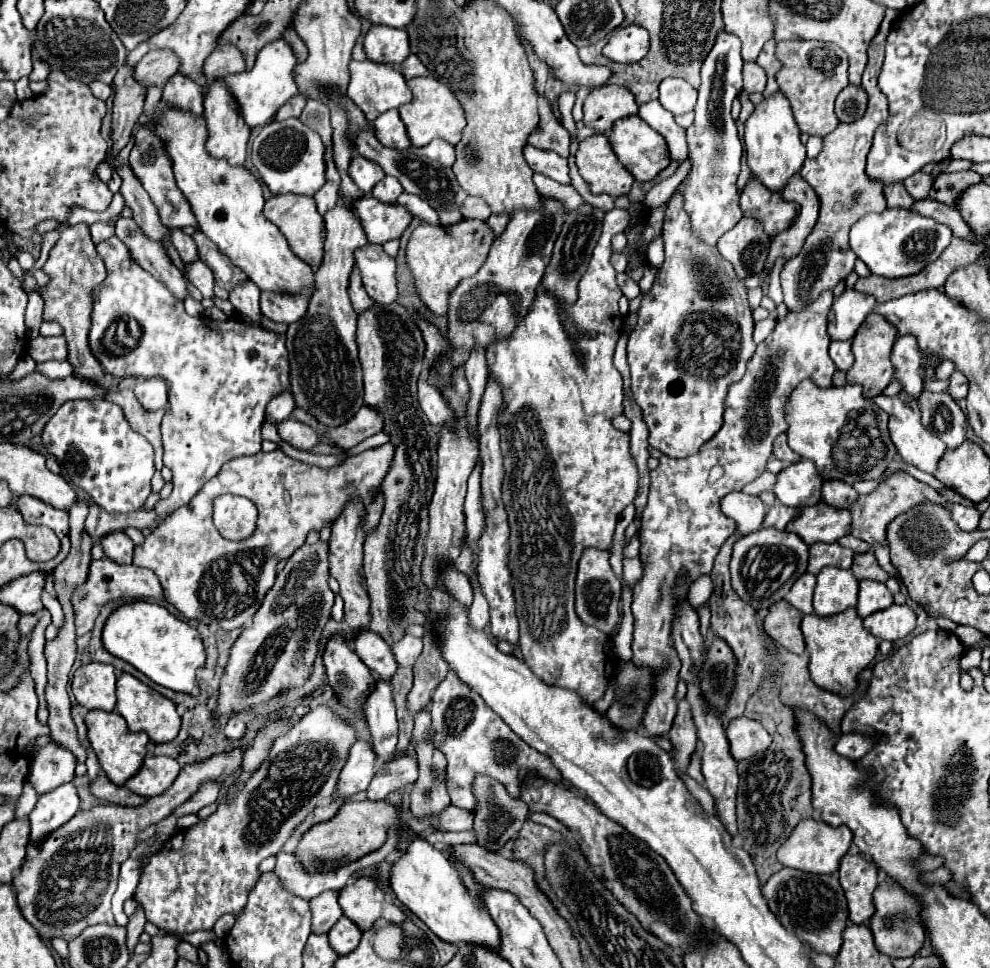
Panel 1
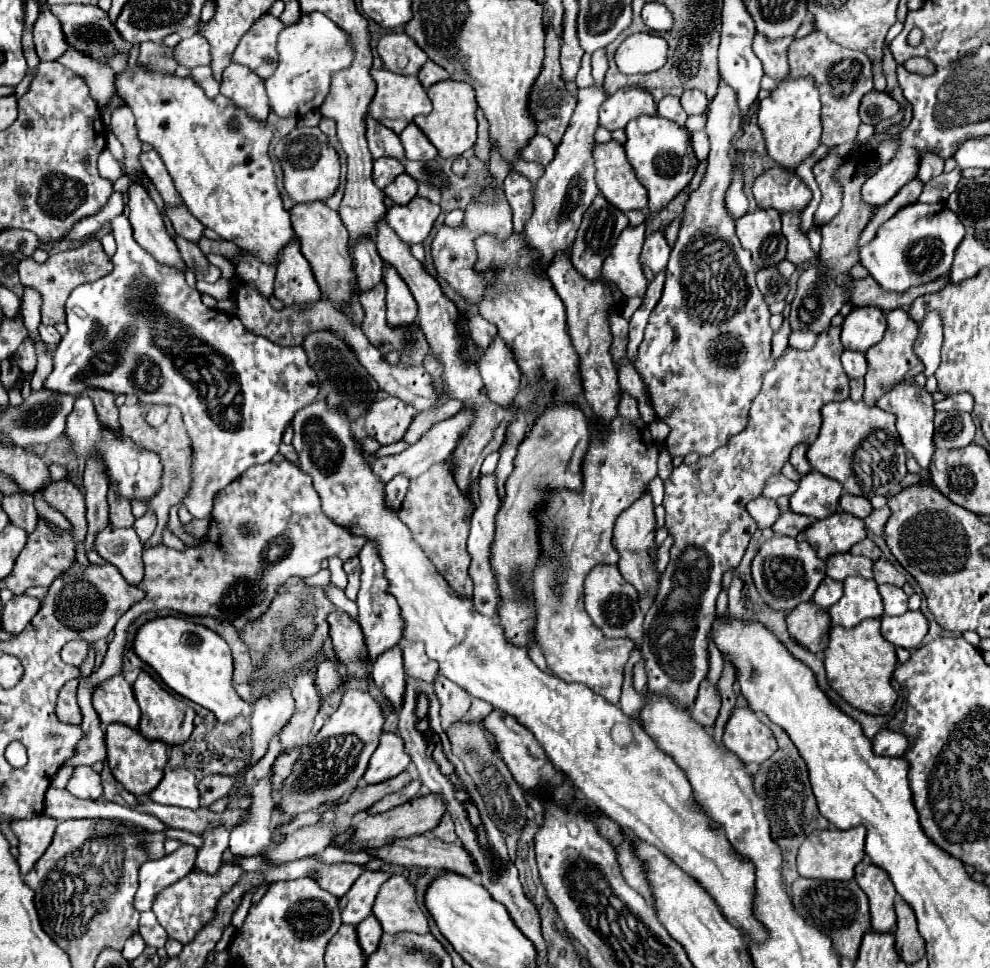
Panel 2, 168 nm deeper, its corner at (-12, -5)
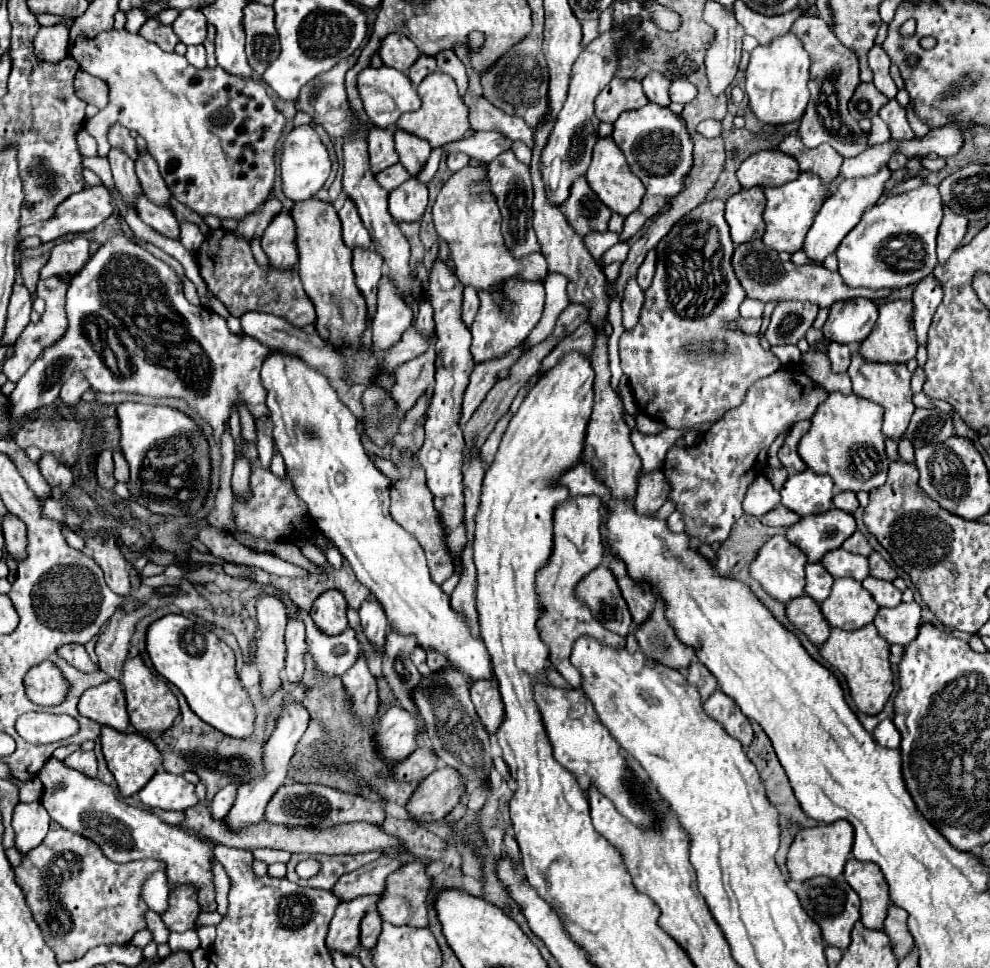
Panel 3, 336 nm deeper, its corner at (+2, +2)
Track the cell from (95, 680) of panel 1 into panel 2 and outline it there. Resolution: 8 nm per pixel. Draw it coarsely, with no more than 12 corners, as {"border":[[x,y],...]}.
{"border":[[123,674],[95,688],[103,724],[139,724],[139,704]]}

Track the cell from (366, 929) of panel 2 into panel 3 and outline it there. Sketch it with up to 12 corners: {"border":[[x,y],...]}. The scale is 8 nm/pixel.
{"border":[[369,911],[361,921],[361,945],[371,951],[381,933],[381,915]]}

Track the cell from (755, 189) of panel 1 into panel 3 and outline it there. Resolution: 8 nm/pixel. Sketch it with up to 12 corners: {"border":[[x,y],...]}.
{"border":[[759,151],[737,169],[743,189],[781,187],[799,177],[787,153]]}

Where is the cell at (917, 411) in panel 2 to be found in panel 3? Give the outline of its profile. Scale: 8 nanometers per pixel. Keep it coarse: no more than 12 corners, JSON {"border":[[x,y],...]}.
{"border":[[851,353],[853,393],[883,407],[883,435],[899,441],[915,411],[903,363]]}

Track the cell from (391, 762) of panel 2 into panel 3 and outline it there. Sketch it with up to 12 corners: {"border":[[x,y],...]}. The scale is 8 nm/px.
{"border":[[393,705],[375,741],[383,759],[403,761],[417,749],[425,723]]}

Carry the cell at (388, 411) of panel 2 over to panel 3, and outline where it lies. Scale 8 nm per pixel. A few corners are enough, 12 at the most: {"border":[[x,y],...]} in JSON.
{"border":[[435,349],[399,365],[391,395],[411,409],[435,383]]}

